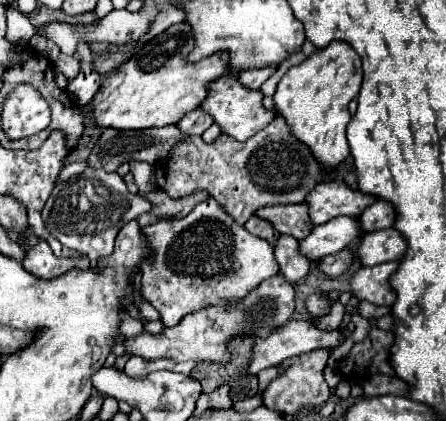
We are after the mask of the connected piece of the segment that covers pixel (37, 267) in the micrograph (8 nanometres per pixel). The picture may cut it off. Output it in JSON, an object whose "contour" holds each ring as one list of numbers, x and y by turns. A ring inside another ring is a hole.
{"contour":[[40,240,36,246,32,246,30,250,26,250,26,256,22,260,22,266,26,270,30,270,30,274,34,276,40,276,40,278,54,278,54,276,60,276,64,272,68,272,70,268,88,268,90,266,90,260,86,254,80,254,80,256,56,256,50,248,50,244,46,244,46,240]]}

